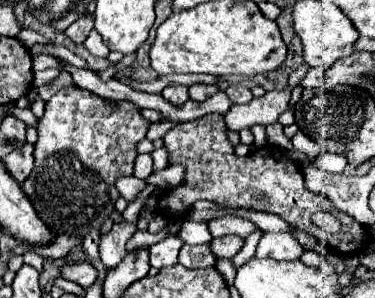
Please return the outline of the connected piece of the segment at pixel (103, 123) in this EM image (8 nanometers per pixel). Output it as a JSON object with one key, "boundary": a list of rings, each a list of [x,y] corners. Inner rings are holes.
{"boundary":[[[66,86],[66,88],[58,90],[58,92],[46,102],[44,116],[42,116],[42,120],[40,120],[38,126],[36,126],[36,130],[38,130],[38,142],[36,142],[36,150],[34,150],[34,160],[36,160],[36,162],[34,162],[34,170],[32,170],[32,174],[26,178],[26,182],[22,184],[22,190],[26,192],[26,196],[30,198],[30,202],[34,204],[38,216],[48,224],[48,228],[52,228],[52,232],[56,232],[56,234],[70,234],[70,236],[86,236],[92,228],[100,228],[102,222],[104,222],[106,218],[110,218],[110,214],[114,212],[114,204],[116,204],[116,200],[118,200],[118,196],[120,196],[118,190],[116,190],[116,180],[118,180],[120,176],[130,176],[130,174],[132,174],[134,158],[138,156],[136,144],[146,138],[148,126],[150,126],[150,122],[140,114],[140,108],[138,108],[136,104],[132,104],[132,102],[128,102],[128,100],[118,100],[116,104],[108,104],[108,102],[102,100],[100,96],[96,96],[96,94],[88,92],[88,90],[82,90],[82,88],[78,88],[78,86]]]}

